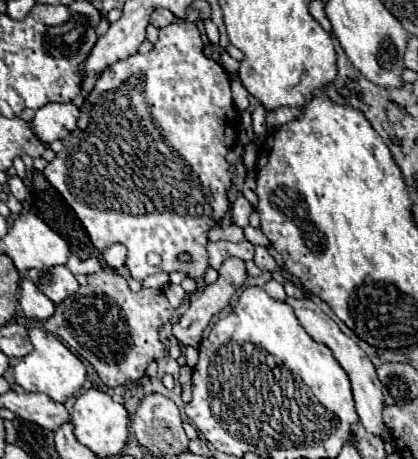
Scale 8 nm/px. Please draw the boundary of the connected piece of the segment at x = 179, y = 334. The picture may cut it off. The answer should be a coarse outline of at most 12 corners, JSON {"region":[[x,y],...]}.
{"region":[[228,257],[172,325],[180,345],[198,347],[210,319],[246,279],[244,261]]}

